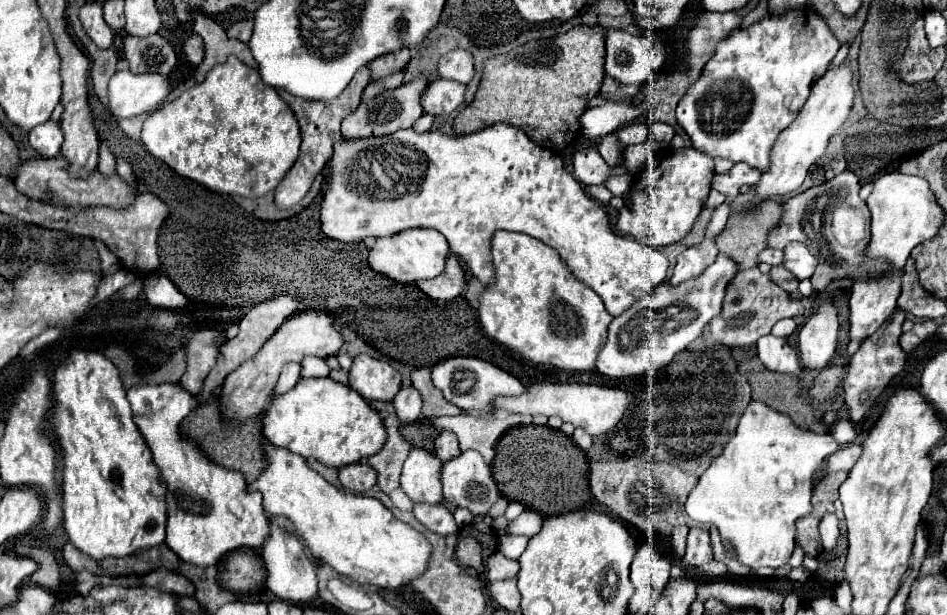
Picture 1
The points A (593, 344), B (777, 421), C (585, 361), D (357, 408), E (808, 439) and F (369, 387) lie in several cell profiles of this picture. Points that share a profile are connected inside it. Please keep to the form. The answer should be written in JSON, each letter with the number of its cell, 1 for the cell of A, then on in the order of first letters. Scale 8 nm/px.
{"A":1,"B":2,"C":1,"D":3,"E":2,"F":4}

